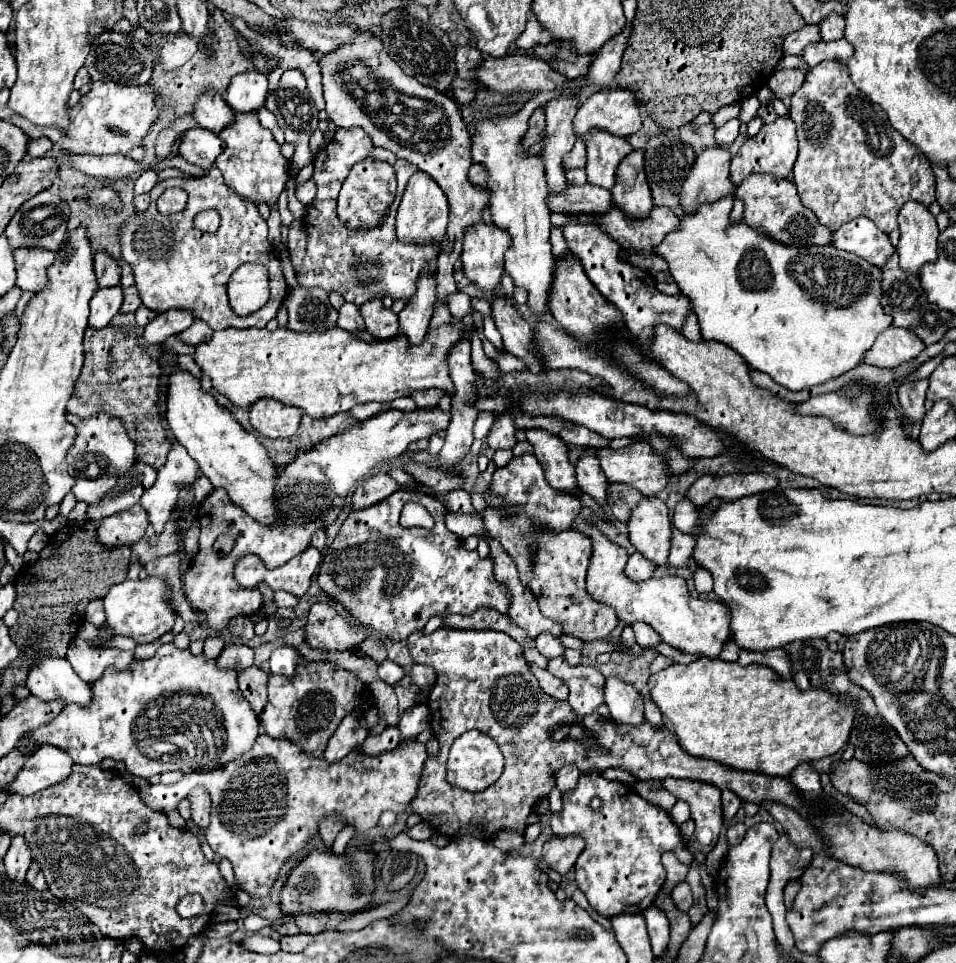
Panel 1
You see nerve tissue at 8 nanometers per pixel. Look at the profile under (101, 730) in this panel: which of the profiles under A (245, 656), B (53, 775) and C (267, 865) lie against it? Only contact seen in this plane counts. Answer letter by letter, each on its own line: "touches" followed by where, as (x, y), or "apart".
A: touches (225, 668)
B: touches (59, 748)
C: touches (226, 763)

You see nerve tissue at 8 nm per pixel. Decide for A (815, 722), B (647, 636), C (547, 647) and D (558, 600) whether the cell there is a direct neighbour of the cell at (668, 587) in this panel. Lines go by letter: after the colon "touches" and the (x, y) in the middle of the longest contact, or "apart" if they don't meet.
A: touches (710, 657)
B: touches (649, 627)
C: apart
D: touches (586, 575)

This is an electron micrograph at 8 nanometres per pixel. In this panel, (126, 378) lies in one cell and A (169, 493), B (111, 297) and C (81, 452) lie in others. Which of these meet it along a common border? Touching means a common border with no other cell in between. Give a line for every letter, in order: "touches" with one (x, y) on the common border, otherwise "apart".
A: touches (166, 456)
B: touches (99, 328)
C: touches (119, 419)

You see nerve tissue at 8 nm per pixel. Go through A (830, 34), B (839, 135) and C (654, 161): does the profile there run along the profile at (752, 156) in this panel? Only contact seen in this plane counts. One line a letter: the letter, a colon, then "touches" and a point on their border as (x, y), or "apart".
A: apart
B: touches (797, 143)
C: apart

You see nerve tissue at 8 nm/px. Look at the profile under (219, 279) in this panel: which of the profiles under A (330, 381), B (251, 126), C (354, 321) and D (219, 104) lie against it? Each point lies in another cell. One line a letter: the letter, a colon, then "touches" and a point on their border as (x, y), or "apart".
A: touches (239, 328)
B: touches (233, 188)
C: apart
D: apart

